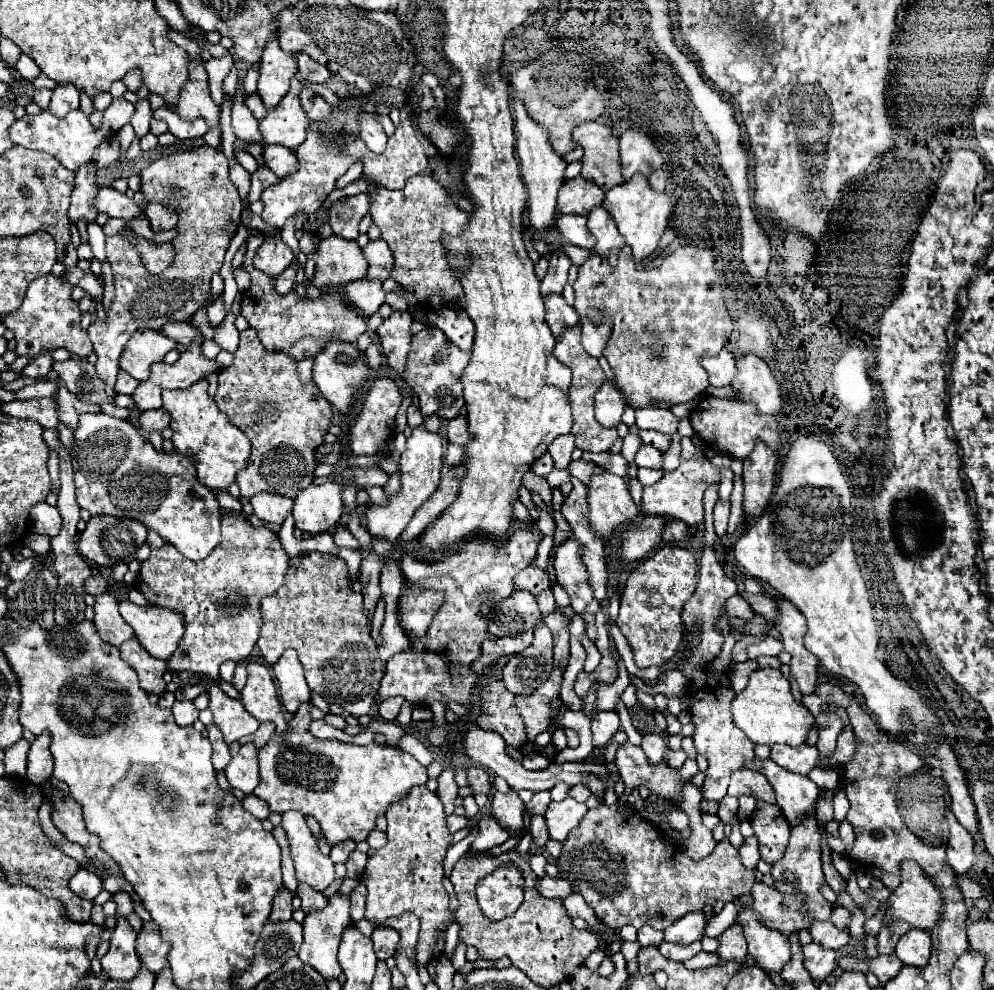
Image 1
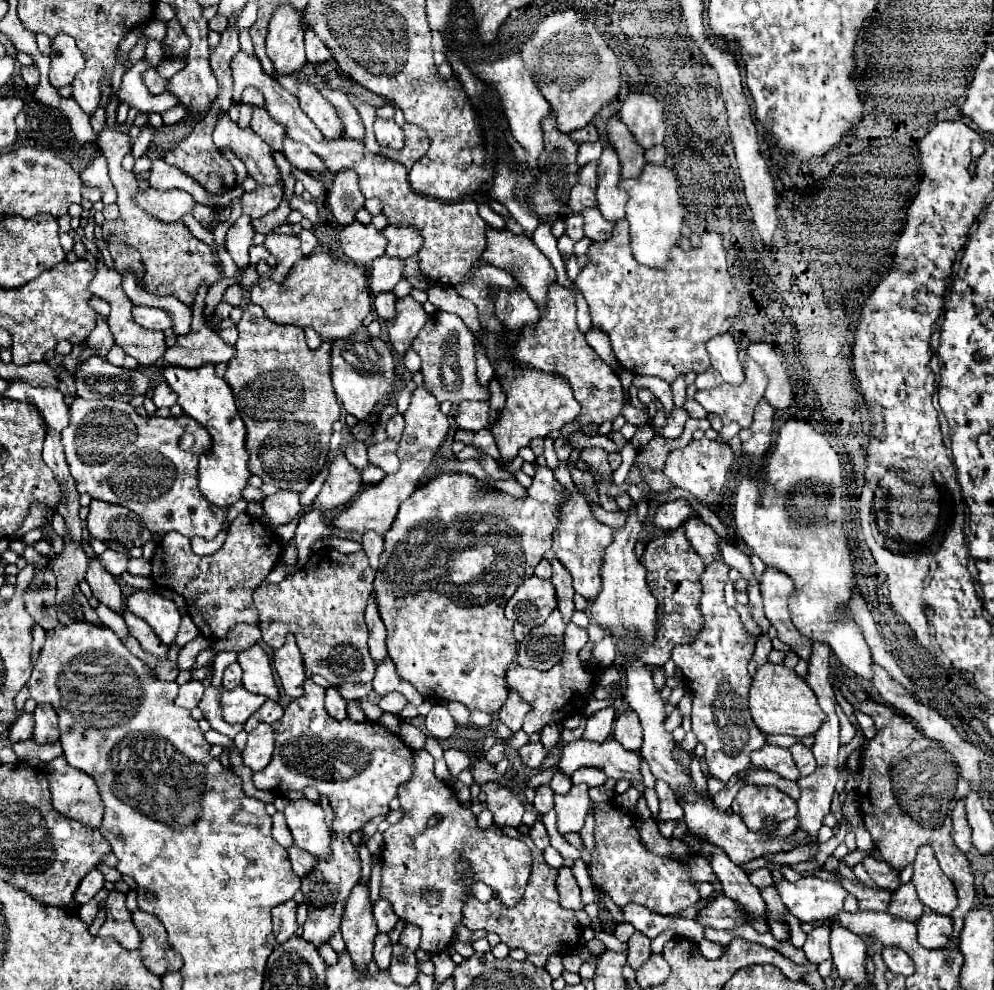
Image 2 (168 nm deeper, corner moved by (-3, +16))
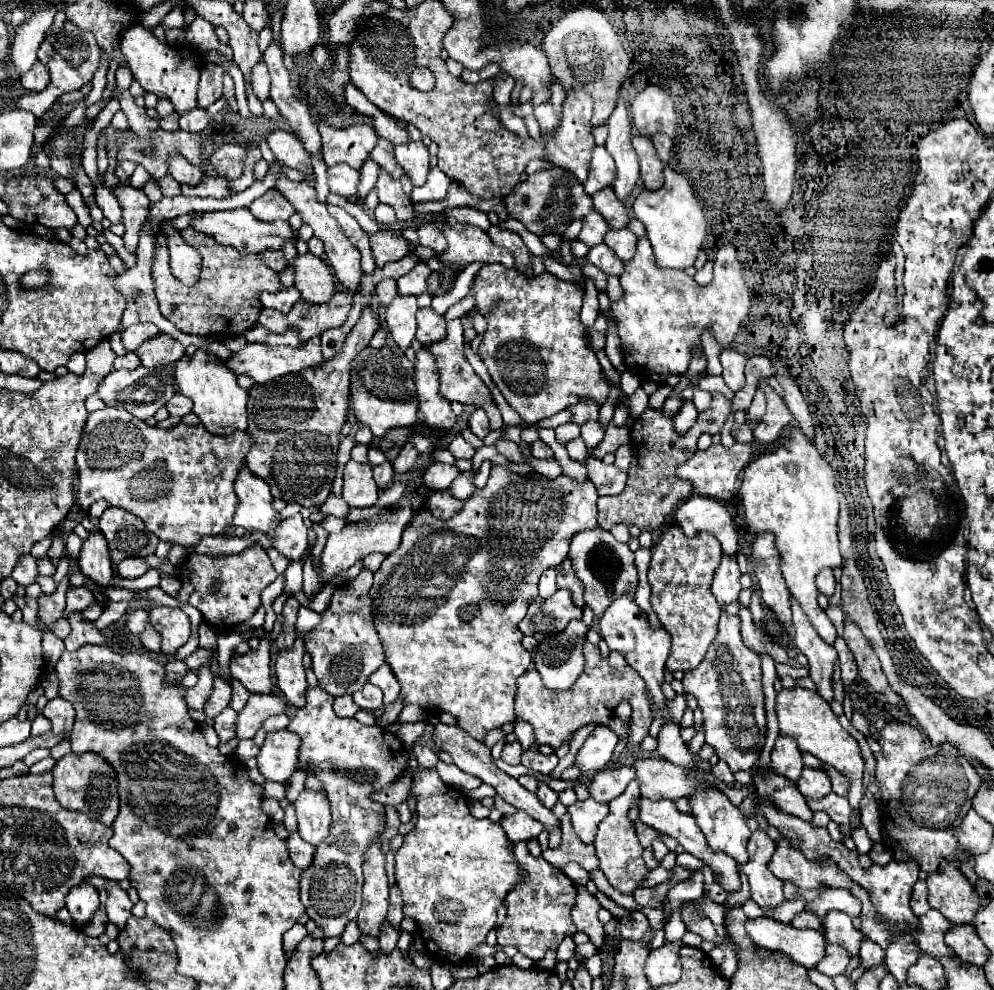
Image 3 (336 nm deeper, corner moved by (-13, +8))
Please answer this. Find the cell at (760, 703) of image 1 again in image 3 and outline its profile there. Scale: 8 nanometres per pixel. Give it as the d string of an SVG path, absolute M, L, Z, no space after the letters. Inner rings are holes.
M796 686L792 690L784 688L776 696L776 714L778 714L780 732L792 736L798 742L798 748L802 752L808 752L808 754L816 756L818 760L822 760L824 764L830 764L842 776L848 778L848 782L850 782L848 800L850 800L852 808L858 808L858 804L862 800L862 794L864 794L864 786L862 786L864 760L862 760L858 742L840 726L838 716L830 710L828 702L822 700L822 696L818 696L818 692L804 690L800 686Z

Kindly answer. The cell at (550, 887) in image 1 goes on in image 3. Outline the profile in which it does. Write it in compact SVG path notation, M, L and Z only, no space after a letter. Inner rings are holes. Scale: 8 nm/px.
M578 886L578 900L572 908L572 922L576 930L584 932L596 948L602 948L604 926L596 916L598 910L600 910L600 902L594 896L590 896L584 886Z

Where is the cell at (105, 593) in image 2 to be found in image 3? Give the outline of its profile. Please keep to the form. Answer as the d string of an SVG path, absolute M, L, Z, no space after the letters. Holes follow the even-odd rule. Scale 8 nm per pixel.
M100 530L90 532L90 536L82 542L82 550L78 556L78 568L84 576L94 580L98 586L108 586L114 572L110 568L110 554L106 546L106 538Z

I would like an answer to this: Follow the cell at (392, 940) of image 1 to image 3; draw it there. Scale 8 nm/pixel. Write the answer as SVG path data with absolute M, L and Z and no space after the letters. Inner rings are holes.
M394 884L390 888L390 908L388 908L388 916L386 920L394 926L394 928L400 928L400 922L402 922L402 896L400 896L400 890L398 886Z

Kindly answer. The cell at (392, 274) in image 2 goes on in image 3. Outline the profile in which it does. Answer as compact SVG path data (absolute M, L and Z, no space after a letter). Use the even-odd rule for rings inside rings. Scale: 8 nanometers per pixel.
M416 264L406 276L398 278L398 292L402 296L408 294L424 294L428 292L428 276L432 274L432 270L428 268L428 264Z

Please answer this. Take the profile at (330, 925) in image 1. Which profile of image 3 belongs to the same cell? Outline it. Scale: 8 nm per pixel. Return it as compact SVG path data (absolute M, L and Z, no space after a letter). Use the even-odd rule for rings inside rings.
M308 688L306 690L306 706L300 708L294 718L290 720L290 730L302 738L300 748L300 770L308 774L308 764L314 774L320 778L330 806L332 806L332 824L328 838L318 844L314 850L312 864L300 876L300 900L306 908L306 914L324 930L324 936L342 936L346 924L358 916L362 906L362 852L366 852L368 844L382 834L382 820L384 820L384 806L370 800L374 790L382 790L396 782L406 768L406 748L404 744L380 726L366 726L354 718L340 718L332 710L334 698L322 688Z

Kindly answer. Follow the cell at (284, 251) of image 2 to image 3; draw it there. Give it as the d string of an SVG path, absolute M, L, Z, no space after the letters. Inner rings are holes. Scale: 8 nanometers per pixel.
M314 254L298 256L294 262L296 270L296 288L300 290L302 298L312 304L326 304L332 294L336 292L336 282L332 270Z

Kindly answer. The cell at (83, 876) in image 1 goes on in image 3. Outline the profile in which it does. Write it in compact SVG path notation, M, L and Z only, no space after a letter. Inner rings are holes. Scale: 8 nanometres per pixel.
M78 884L70 888L70 892L66 894L66 908L76 928L84 928L86 924L90 924L98 906L100 906L98 892L90 884Z

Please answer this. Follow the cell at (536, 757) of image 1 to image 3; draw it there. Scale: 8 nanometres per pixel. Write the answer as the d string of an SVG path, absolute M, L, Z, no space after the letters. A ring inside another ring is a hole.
M526 750L526 752L522 754L522 764L524 764L526 768L538 772L538 774L550 774L550 772L556 768L556 764L558 764L558 756L556 756L556 754L544 756L544 754L540 754L538 750Z

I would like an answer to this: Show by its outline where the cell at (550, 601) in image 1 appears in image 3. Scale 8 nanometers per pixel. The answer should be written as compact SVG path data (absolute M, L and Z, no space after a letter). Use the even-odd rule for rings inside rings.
M554 568L546 570L546 572L540 576L538 588L540 588L540 596L542 596L542 598L548 598L548 596L552 596L552 594L558 590L558 588L556 588L556 570L554 570Z

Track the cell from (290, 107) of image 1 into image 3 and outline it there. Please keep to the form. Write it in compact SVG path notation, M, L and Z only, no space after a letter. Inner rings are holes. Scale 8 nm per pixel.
M320 122L318 130L322 134L324 162L328 166L344 162L350 168L360 170L378 142L374 128L368 124L354 124L342 130L342 128L330 128L326 122Z

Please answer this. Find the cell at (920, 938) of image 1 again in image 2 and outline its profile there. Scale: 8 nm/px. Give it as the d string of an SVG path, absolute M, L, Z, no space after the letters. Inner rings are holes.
M934 912L922 914L916 926L918 926L918 942L924 948L944 948L952 932L950 916L942 916Z

